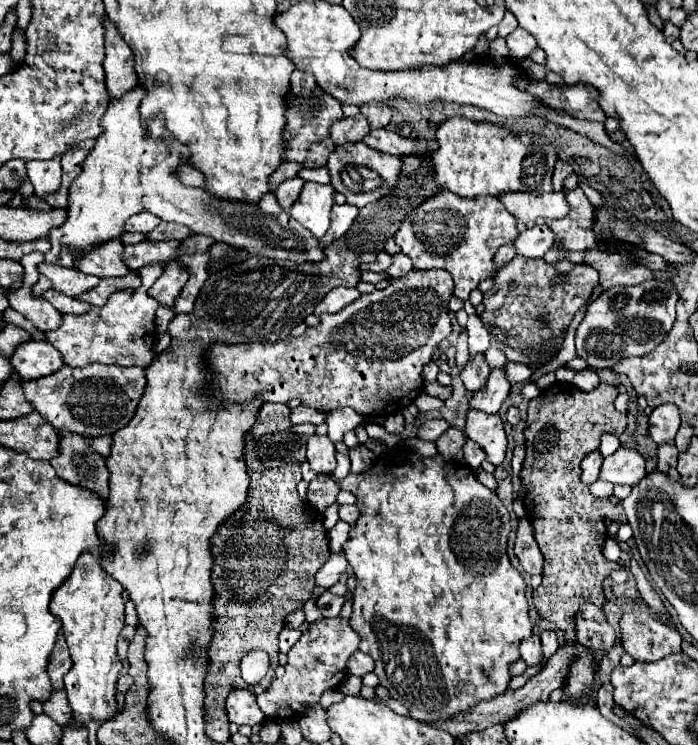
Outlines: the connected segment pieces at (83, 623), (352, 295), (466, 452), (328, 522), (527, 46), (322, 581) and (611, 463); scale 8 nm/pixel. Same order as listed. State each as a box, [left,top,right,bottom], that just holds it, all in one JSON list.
[[49,552,123,728],[315,286,361,316],[463,440,485,472],[324,502,340,531],[507,28,537,58],[315,552,347,588],[601,448,645,486]]

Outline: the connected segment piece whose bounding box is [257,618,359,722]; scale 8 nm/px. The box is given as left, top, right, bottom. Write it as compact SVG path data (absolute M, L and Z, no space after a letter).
M323 618L309 626L307 632L299 638L299 642L289 650L289 660L285 664L285 676L279 680L273 680L273 684L257 696L257 704L263 710L267 720L297 720L307 714L307 710L319 702L321 694L329 688L337 688L347 672L345 664L347 658L357 650L359 636L349 628L347 620L339 618Z

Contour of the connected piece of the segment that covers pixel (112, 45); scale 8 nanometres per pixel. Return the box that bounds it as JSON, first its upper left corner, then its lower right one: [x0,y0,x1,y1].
[105,20,135,100]

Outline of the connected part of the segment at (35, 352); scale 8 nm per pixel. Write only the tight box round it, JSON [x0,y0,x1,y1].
[13,340,65,380]

